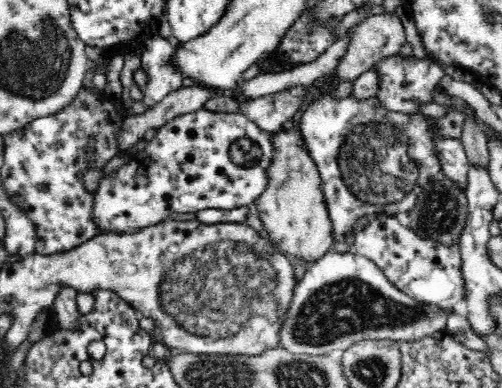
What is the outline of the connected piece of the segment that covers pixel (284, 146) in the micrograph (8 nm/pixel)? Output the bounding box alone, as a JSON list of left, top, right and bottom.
[253,128,335,264]

